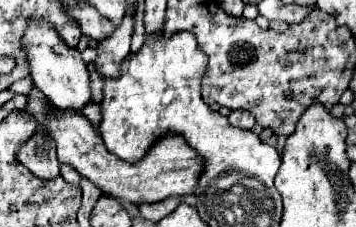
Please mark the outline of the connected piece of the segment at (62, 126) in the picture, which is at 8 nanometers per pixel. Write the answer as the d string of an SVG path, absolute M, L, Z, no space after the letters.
M51 108L45 114L45 130L47 136L57 144L57 158L63 164L73 166L83 178L91 180L101 192L127 200L133 204L153 204L161 202L169 196L185 196L193 194L197 182L203 174L203 158L187 144L187 140L175 132L169 132L155 140L155 144L147 150L147 154L139 162L125 162L115 158L99 136L99 130L77 110L59 110Z

